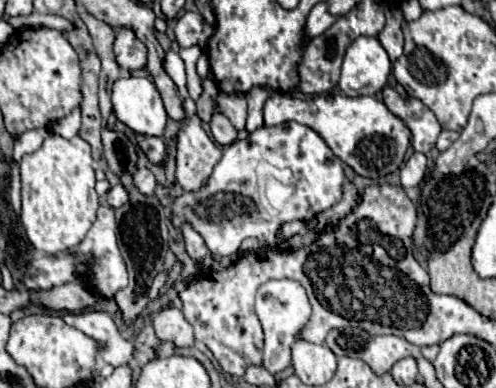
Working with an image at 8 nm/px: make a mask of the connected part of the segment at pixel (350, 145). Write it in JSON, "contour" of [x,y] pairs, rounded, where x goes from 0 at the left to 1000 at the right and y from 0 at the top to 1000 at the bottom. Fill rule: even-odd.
{"contour":[[[563,237],[534,263],[530,299],[534,325],[563,325],[591,309],[631,330],[688,418],[712,433],[724,454],[752,464],[772,459],[808,428],[829,361],[829,340],[817,314],[756,247],[704,253],[696,242],[659,242],[631,258],[603,258]]]}

